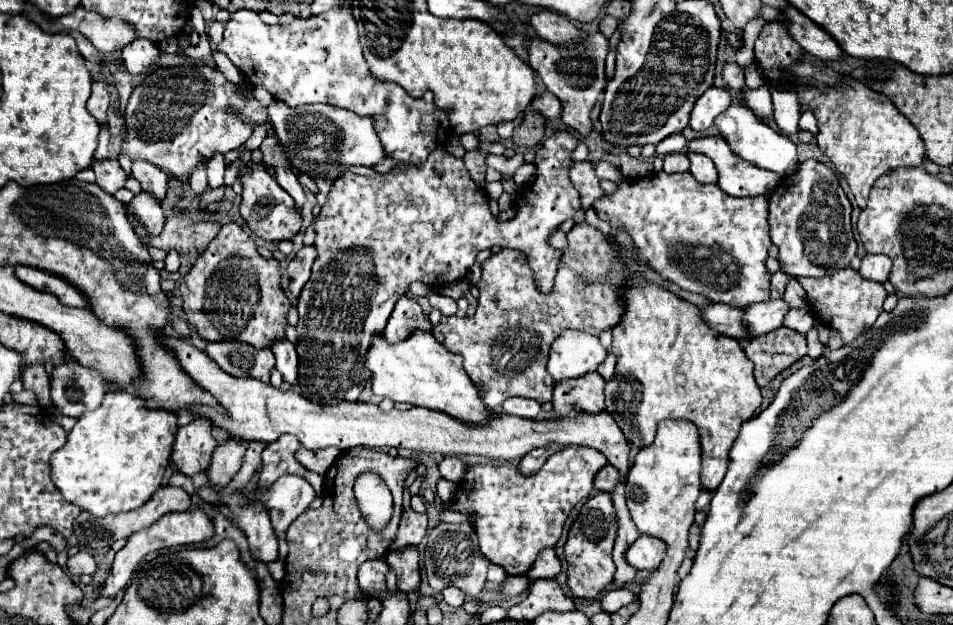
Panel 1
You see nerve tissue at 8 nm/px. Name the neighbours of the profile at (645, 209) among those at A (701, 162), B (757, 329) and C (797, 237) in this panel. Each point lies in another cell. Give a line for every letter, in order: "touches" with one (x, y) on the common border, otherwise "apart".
A: touches (700, 182)
B: touches (755, 303)
C: touches (767, 220)

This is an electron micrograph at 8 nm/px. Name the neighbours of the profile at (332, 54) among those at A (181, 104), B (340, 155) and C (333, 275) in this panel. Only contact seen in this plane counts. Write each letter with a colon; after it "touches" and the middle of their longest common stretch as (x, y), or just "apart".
A: touches (248, 83)
B: touches (341, 108)
C: touches (426, 158)

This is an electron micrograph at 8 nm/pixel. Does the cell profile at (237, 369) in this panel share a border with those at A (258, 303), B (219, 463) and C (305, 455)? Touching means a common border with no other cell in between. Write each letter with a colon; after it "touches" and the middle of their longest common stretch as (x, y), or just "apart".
A: touches (241, 342)
B: apart
C: apart

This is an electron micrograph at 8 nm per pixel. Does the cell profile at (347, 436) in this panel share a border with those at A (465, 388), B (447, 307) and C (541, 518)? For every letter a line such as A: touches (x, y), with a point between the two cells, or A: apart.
A: touches (453, 416)
B: apart
C: touches (591, 448)

